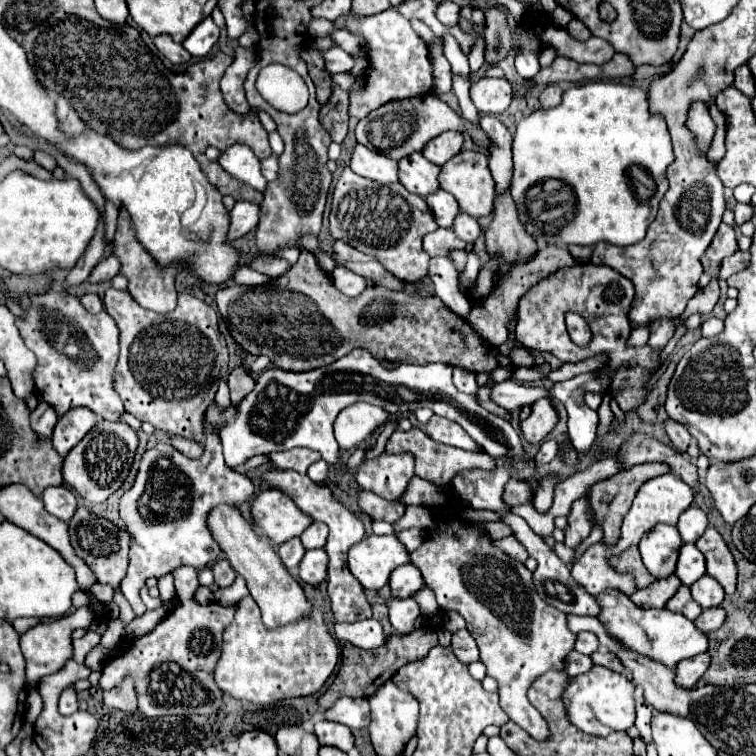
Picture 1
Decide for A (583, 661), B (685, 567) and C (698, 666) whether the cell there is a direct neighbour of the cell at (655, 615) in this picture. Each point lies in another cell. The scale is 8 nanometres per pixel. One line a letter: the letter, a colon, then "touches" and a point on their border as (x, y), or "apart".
A: apart
B: apart
C: touches (689, 657)

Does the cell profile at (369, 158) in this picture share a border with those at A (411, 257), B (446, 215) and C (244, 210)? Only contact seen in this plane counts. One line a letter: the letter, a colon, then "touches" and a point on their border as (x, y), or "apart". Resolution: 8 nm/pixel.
A: touches (370, 178)
B: apart
C: apart

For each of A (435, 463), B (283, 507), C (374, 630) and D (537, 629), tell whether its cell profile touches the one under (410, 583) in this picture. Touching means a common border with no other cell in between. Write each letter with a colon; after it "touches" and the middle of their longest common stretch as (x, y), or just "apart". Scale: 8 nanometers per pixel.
A: apart
B: apart
C: apart
D: touches (419, 571)

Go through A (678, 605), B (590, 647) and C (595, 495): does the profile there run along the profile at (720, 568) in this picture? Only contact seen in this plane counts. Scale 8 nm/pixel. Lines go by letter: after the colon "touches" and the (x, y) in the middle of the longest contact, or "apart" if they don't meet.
A: apart
B: apart
C: apart

